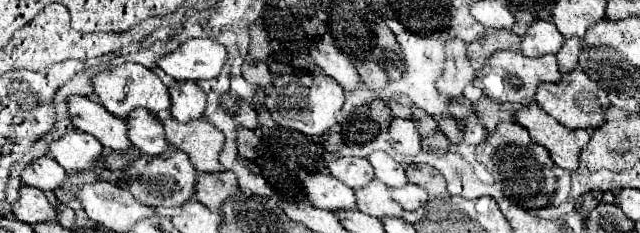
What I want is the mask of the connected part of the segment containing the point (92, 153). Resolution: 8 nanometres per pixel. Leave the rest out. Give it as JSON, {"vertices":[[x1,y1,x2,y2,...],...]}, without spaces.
{"vertices":[[69,132,69,134,63,136,61,140,49,144,49,154,51,154,51,158,55,158,69,174,73,174,73,172,83,172,83,170,91,168,91,164,103,154,103,150,105,150,103,144,101,144,95,136,87,136,85,132]]}

